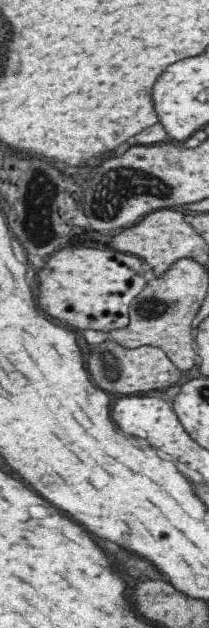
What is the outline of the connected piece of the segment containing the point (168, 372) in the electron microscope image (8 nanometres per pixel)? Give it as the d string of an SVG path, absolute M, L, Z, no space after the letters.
M111 339L91 345L87 355L87 369L91 379L101 389L113 393L125 393L125 395L153 391L153 389L166 390L167 387L177 386L175 383L183 375L183 370L173 365L164 348L155 346L126 348Z

